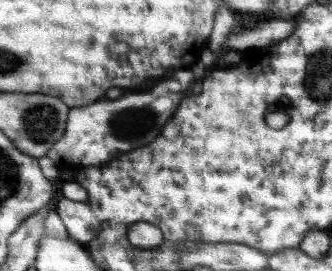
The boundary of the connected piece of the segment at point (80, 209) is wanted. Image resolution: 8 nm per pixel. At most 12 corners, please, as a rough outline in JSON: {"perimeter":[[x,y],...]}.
{"perimeter":[[60,196],[55,209],[68,236],[85,245],[100,221],[87,202]]}

